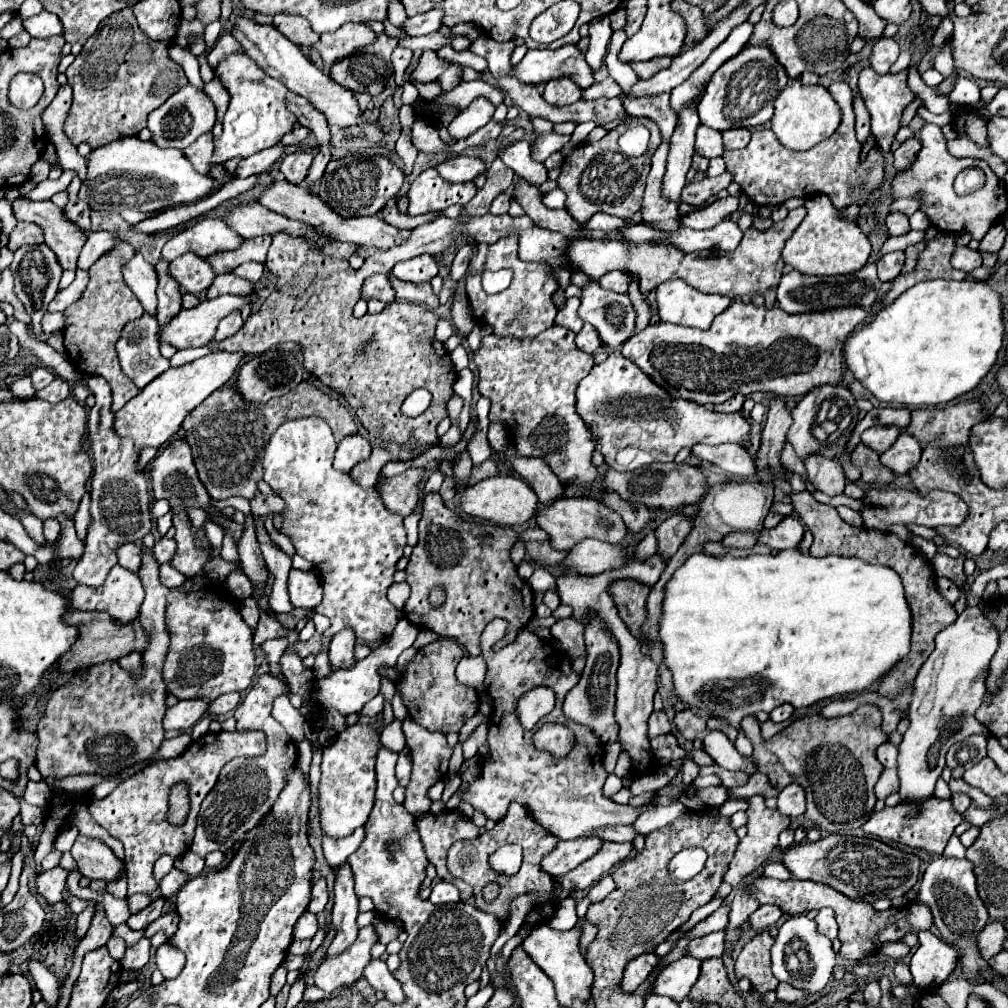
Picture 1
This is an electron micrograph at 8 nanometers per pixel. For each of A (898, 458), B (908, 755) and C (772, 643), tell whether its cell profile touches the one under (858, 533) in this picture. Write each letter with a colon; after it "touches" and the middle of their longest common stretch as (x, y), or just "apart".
A: apart
B: touches (933, 648)
C: touches (903, 590)

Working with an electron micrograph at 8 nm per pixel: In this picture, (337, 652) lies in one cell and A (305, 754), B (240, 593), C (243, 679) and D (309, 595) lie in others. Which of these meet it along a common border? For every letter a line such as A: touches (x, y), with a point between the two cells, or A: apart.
A: apart
B: apart
C: apart
D: apart

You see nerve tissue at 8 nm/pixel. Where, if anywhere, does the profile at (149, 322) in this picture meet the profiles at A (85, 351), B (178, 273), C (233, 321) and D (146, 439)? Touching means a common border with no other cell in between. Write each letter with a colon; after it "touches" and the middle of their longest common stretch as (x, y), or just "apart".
A: touches (116, 350)
B: apart
C: apart
D: touches (155, 378)

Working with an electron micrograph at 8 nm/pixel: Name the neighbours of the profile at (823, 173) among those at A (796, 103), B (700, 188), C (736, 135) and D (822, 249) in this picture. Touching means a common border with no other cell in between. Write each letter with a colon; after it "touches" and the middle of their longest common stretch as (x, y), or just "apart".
A: touches (822, 140)
B: touches (731, 175)
C: touches (744, 146)
D: touches (832, 202)

